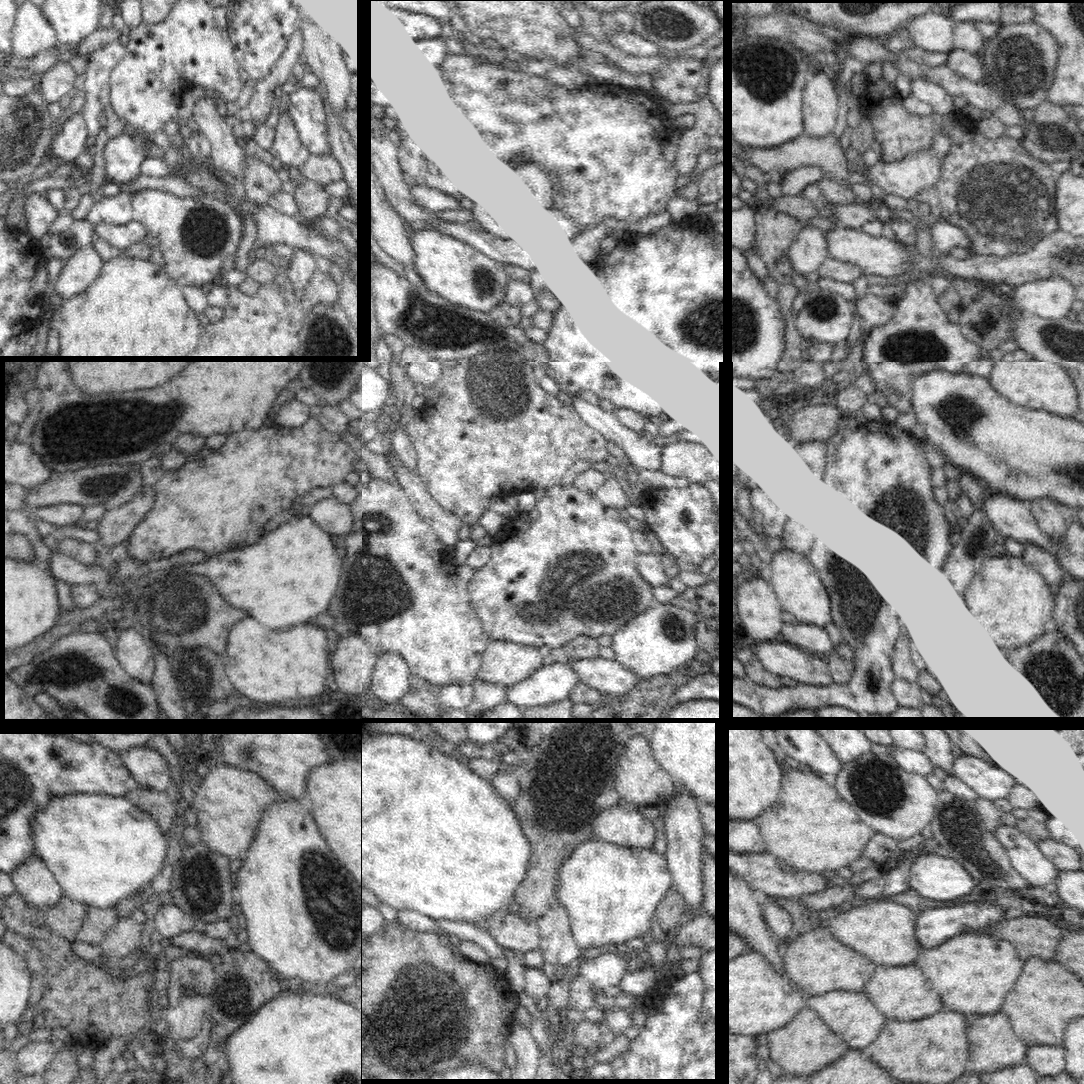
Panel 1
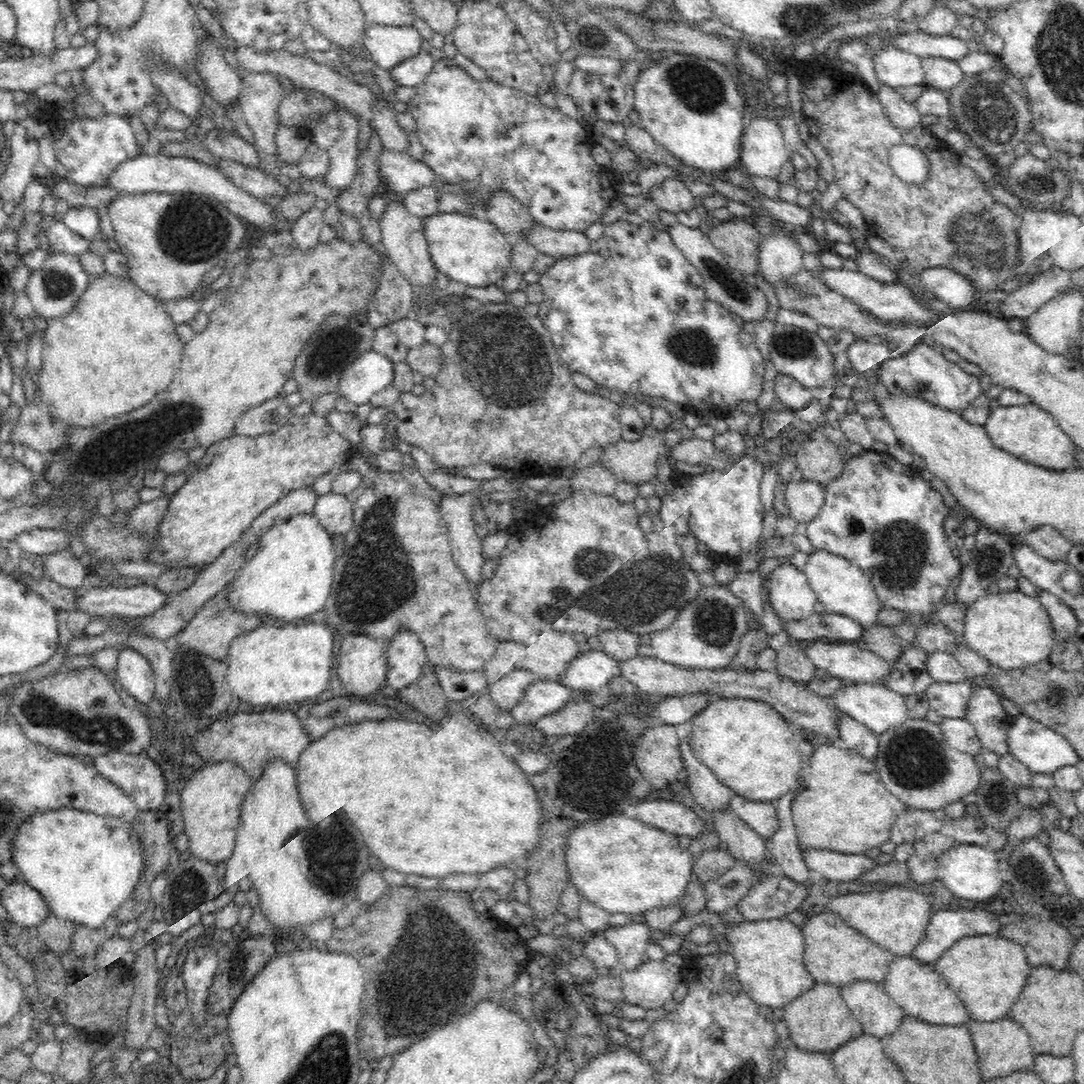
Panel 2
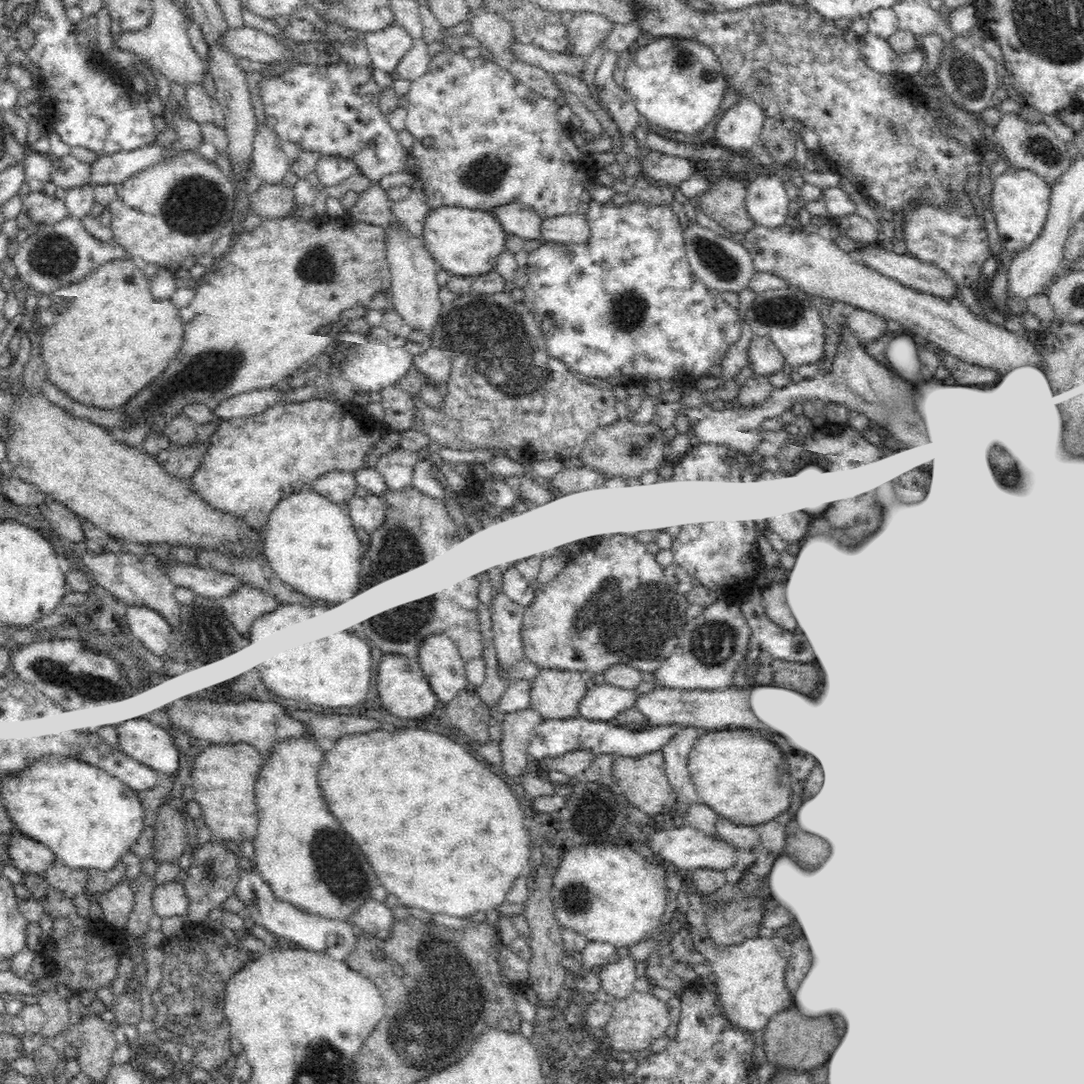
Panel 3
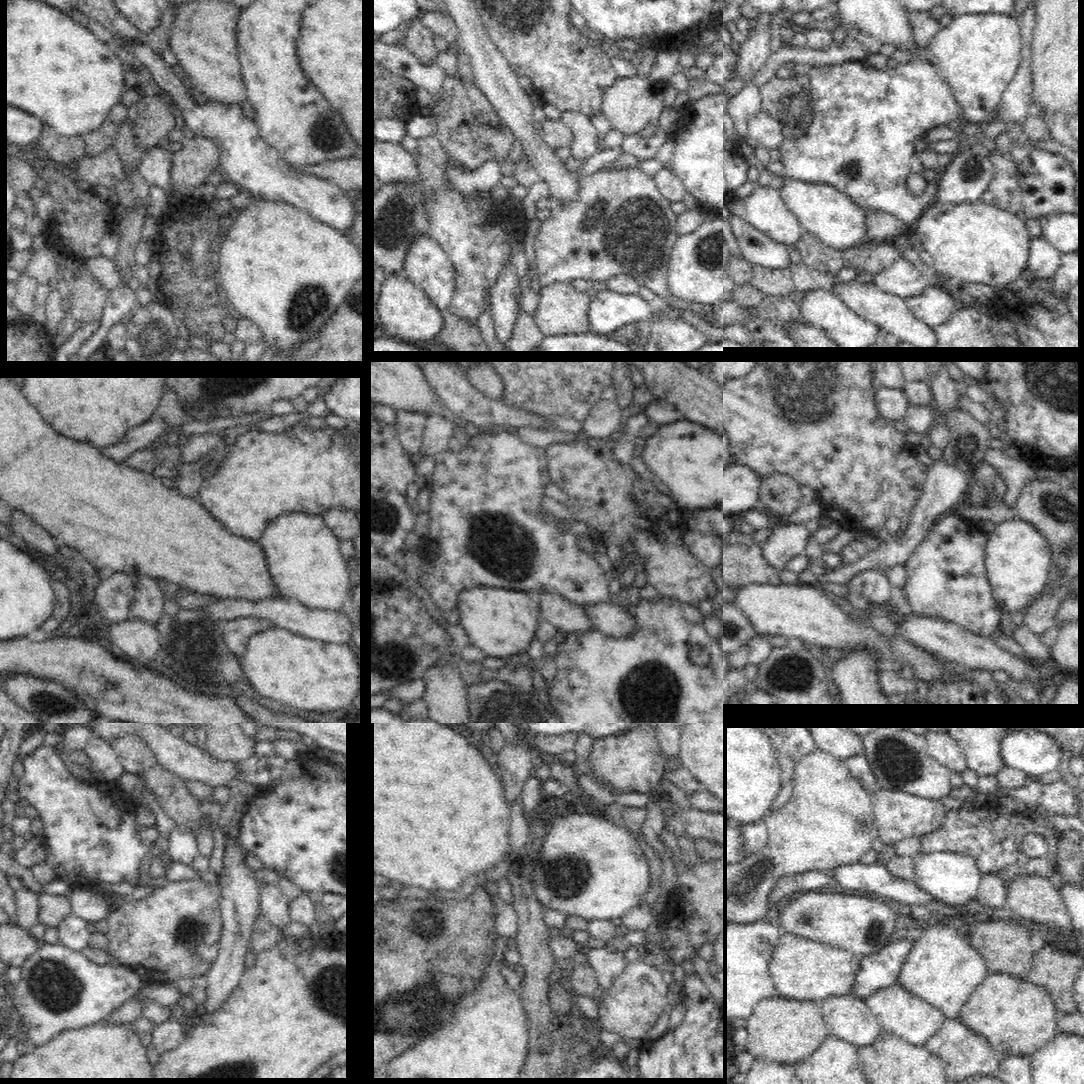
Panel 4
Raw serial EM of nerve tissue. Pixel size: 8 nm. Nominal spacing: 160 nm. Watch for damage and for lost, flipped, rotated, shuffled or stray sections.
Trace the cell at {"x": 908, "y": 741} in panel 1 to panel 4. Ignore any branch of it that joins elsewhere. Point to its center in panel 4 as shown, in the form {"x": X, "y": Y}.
{"x": 934, "y": 307}

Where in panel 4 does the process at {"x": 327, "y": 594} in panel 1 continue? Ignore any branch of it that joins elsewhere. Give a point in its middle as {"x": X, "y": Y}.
{"x": 303, "y": 553}

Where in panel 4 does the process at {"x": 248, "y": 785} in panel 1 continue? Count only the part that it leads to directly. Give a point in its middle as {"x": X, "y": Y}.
{"x": 201, "y": 35}

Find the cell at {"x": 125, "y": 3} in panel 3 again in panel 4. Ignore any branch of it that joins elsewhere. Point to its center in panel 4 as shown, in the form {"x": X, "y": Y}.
{"x": 136, "y": 757}

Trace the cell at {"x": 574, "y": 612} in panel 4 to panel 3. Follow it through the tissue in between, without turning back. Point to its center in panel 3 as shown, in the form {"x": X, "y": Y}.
{"x": 518, "y": 219}

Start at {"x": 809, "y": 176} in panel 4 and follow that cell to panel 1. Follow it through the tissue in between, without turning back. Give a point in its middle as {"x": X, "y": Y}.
{"x": 876, "y": 481}

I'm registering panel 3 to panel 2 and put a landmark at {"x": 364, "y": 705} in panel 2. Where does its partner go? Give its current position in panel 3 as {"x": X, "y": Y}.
{"x": 404, "y": 722}

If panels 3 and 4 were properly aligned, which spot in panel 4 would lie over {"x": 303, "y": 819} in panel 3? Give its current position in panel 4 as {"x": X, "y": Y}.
{"x": 296, "y": 85}

